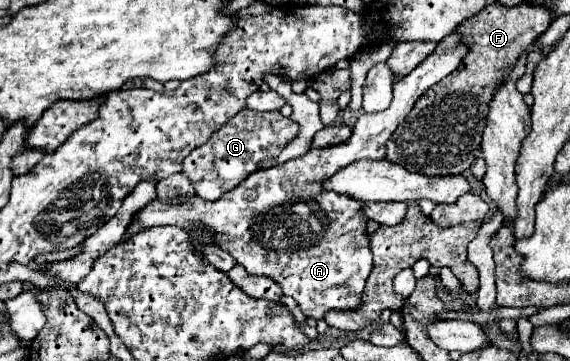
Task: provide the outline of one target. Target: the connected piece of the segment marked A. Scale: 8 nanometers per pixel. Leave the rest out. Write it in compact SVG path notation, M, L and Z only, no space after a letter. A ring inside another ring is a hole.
M443 38L429 58L425 58L411 74L393 84L391 106L377 114L363 114L347 142L323 150L311 150L297 160L289 160L267 170L257 170L235 190L229 190L215 202L207 202L199 196L181 204L155 200L137 214L135 222L131 222L125 230L121 242L127 242L139 230L173 224L189 232L191 244L199 250L199 254L207 244L221 246L249 274L267 276L277 282L283 296L291 296L307 318L321 320L327 310L357 308L373 266L369 236L365 230L367 218L359 214L363 202L323 190L321 178L331 178L343 166L363 158L383 160L385 142L397 130L401 120L407 118L417 98L435 82L451 74L465 54L467 48L463 44L447 44L447 38ZM193 224L207 230L211 238L207 240L205 236L197 236Z

